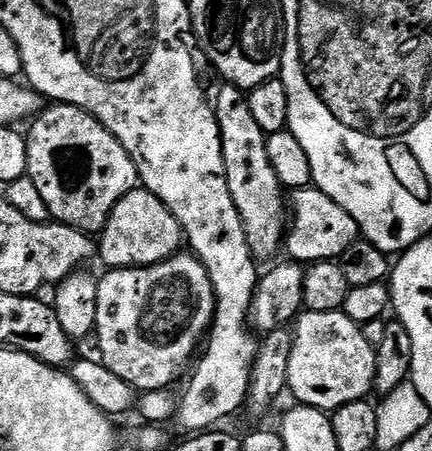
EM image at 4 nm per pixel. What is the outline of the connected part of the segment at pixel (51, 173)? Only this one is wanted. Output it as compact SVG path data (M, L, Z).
M54 103L46 107L28 128L25 142L29 167L27 178L35 182L43 202L47 202L50 217L56 223L66 224L80 232L100 234L119 198L123 198L139 184L135 164L131 162L127 150L123 150L121 143L96 118L70 104Z

